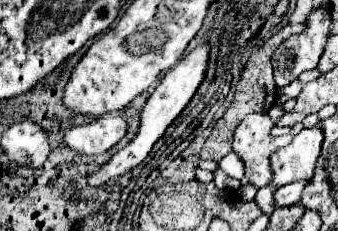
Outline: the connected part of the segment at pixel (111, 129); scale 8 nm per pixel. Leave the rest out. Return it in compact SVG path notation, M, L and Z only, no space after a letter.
M103 115L91 123L71 127L65 143L85 155L99 155L117 145L127 133L127 121L121 115Z

